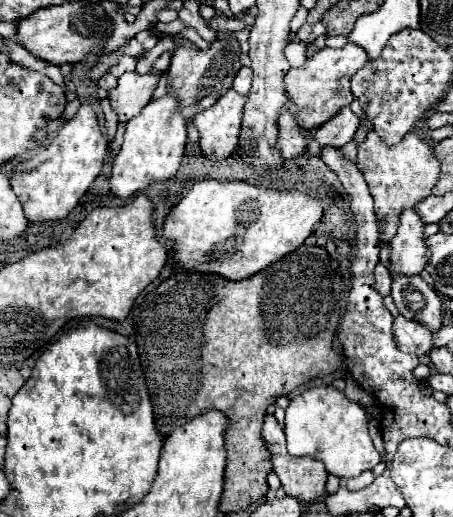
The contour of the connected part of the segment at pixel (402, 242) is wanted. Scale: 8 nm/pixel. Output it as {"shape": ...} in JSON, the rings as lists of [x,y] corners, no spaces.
{"shape":[[[414,208],[400,216],[398,232],[390,240],[390,276],[416,276],[428,262],[428,248],[424,244],[424,222],[416,218]]]}

